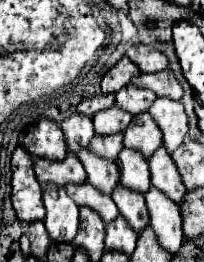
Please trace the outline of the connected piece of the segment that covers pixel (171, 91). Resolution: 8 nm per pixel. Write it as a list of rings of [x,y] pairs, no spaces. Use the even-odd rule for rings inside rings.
[[[167,68],[165,72],[157,72],[157,74],[139,74],[131,82],[139,84],[143,88],[151,88],[157,96],[167,96],[173,100],[181,100],[181,96],[183,96],[183,88],[177,82],[171,68]]]

